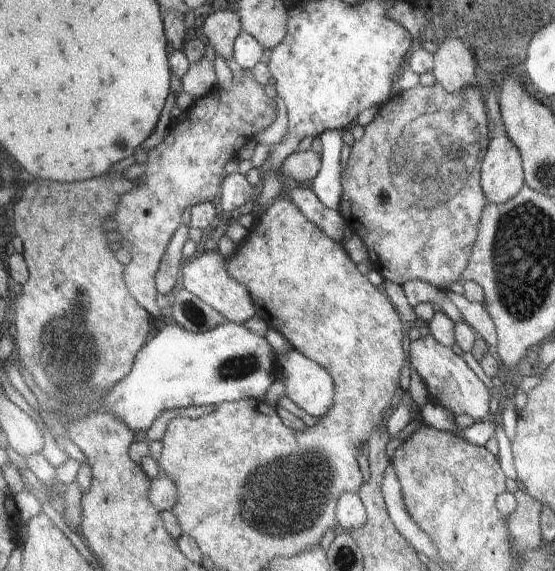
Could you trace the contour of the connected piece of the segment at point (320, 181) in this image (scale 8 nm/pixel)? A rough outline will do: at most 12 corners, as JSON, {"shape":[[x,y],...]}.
{"shape":[[343,134],[318,136],[322,169],[311,180],[327,207],[341,210]]}

